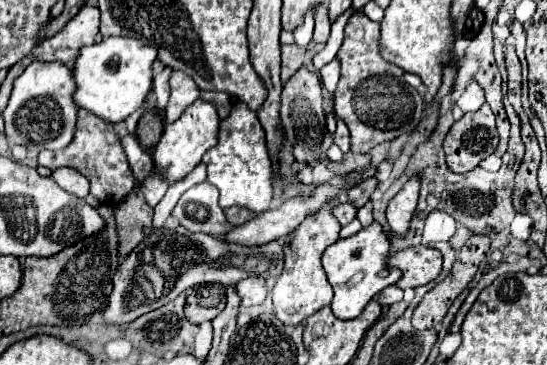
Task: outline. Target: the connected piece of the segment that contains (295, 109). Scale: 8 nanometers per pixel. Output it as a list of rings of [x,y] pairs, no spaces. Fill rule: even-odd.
[[[301,68],[297,70],[297,74],[293,74],[293,78],[289,78],[289,82],[285,82],[283,94],[281,94],[279,116],[281,116],[283,128],[287,130],[289,142],[293,142],[293,154],[299,166],[313,164],[317,160],[327,160],[325,152],[333,140],[327,132],[325,114],[321,108],[321,82],[317,74],[309,72],[307,68]]]

